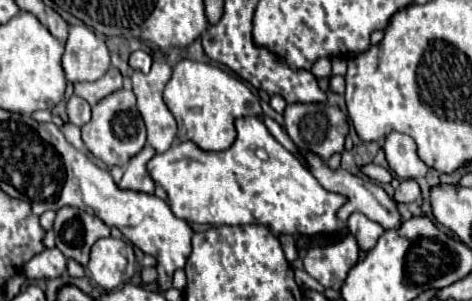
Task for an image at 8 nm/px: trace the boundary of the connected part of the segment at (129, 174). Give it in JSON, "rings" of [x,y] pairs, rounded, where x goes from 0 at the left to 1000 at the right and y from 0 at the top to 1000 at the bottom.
{"rings":[[[309,478],[267,551],[258,598],[250,605],[254,631],[288,631],[288,638],[305,638],[318,645],[326,631],[326,605],[322,591],[314,591],[309,571],[309,538],[331,512],[331,498],[322,498],[318,478]]]}

